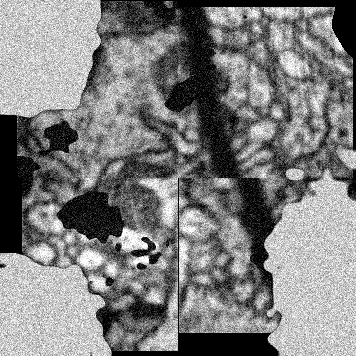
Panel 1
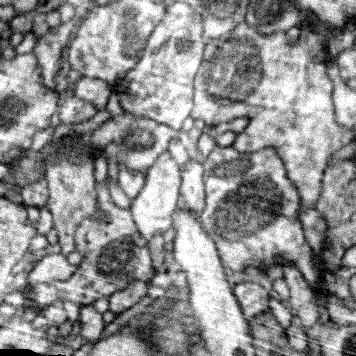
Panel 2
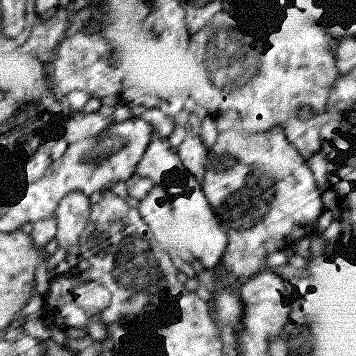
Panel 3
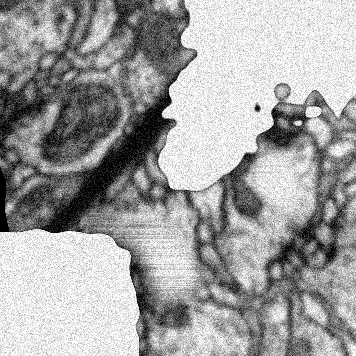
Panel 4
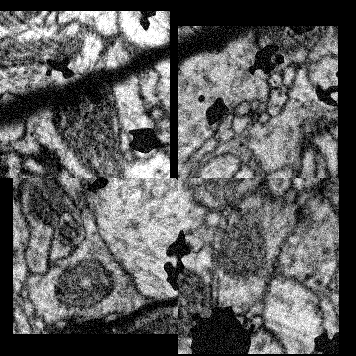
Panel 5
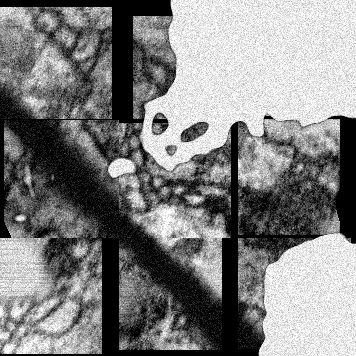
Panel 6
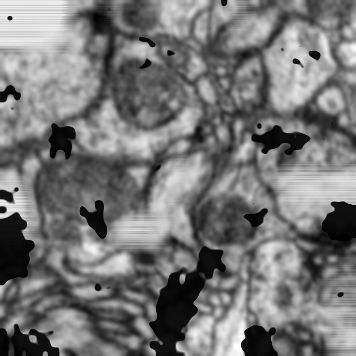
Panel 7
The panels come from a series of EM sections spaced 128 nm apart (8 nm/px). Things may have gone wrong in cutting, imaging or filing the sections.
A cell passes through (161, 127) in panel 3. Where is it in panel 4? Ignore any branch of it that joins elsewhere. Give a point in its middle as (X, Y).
(169, 72)

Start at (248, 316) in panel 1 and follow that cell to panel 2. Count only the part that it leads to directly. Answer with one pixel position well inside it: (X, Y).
(14, 333)

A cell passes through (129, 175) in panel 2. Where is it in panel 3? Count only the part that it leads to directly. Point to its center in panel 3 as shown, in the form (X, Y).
(140, 188)

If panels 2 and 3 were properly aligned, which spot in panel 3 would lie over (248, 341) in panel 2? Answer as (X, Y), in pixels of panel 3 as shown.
(266, 330)

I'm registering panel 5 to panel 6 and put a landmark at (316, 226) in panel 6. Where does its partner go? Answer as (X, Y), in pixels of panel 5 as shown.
(312, 39)

